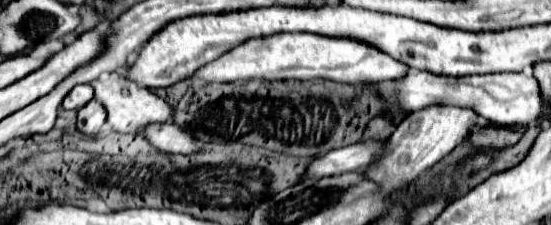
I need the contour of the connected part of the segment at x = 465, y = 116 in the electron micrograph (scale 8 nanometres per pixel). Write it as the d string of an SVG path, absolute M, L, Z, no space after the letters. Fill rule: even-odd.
M432 105L422 111L412 111L390 135L388 147L384 147L384 159L380 159L380 163L374 163L364 173L368 175L368 179L376 179L380 191L396 191L396 187L408 187L424 171L434 167L444 155L448 155L456 145L460 145L468 131L476 125L476 119L478 115L472 109L448 105Z

